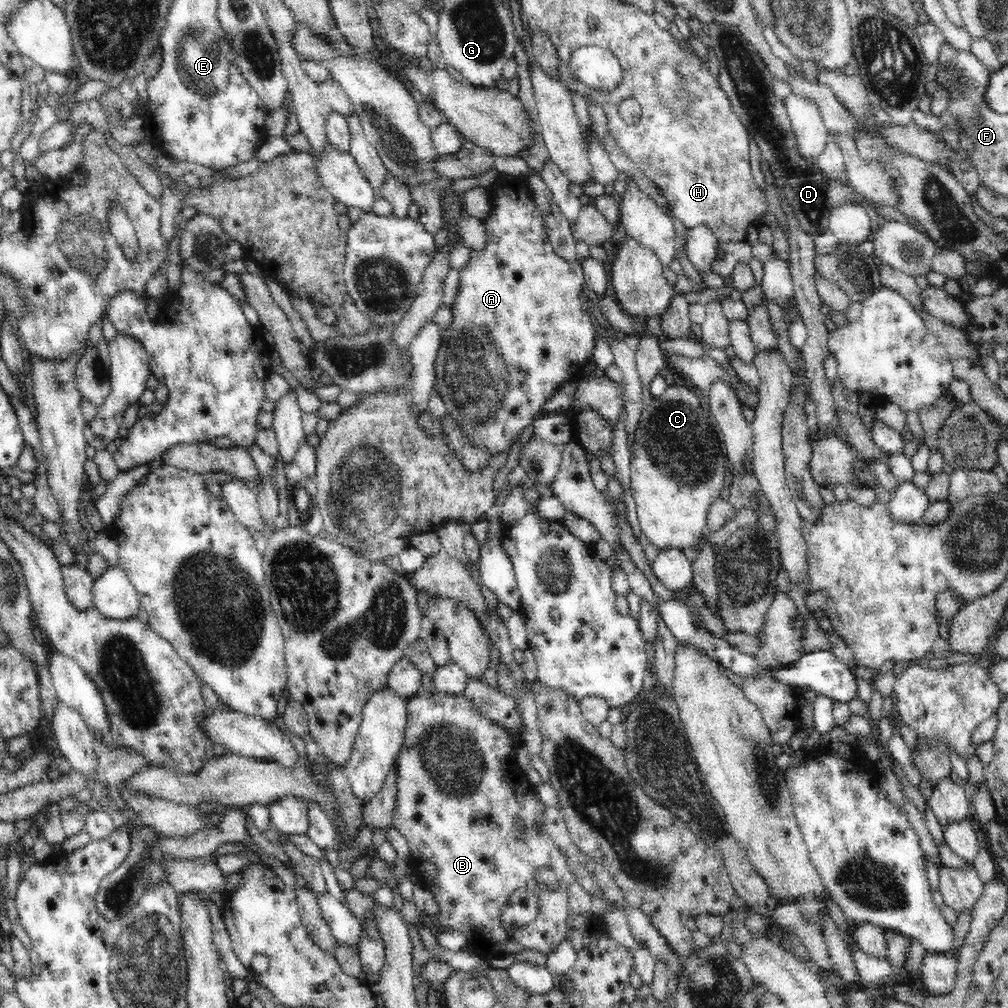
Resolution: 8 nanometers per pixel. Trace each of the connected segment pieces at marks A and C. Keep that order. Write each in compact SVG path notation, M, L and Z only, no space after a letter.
M504 176L494 184L492 196L492 212L486 218L486 230L488 230L488 244L482 250L482 254L470 254L470 263L460 274L460 288L456 292L456 298L452 302L453 320L450 326L442 332L440 338L440 350L436 356L436 380L435 388L446 404L446 411L452 419L462 427L464 435L474 443L474 446L490 451L490 458L499 455L508 450L516 441L516 438L522 434L524 428L531 424L543 412L543 406L547 400L558 390L562 384L568 382L570 378L576 376L574 370L583 370L584 366L590 362L590 355L594 350L596 331L591 323L589 313L582 310L582 299L585 279L582 266L576 262L569 262L561 258L548 239L546 226L542 222L542 216L534 204L534 200L528 194L529 188L526 188L524 180L518 180L514 176Z
M669 386L659 398L653 398L648 406L645 406L641 413L640 422L634 432L634 446L632 446L631 458L631 493L636 501L636 511L638 511L639 523L642 532L646 538L658 548L658 550L666 550L670 548L685 549L686 547L696 546L696 542L700 540L701 535L705 533L708 522L708 510L714 504L714 500L720 498L720 492L724 488L724 480L726 480L726 471L730 471L731 467L727 460L724 444L718 436L714 436L716 430L712 430L712 422L708 422L708 414L704 414L704 406L700 404L700 400L696 398L693 389L683 386Z

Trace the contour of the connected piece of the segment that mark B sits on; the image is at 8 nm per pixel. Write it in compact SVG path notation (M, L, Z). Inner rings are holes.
M435 689L433 692L420 692L418 694L412 695L407 700L407 713L408 720L404 743L402 749L400 750L398 758L395 760L395 771L396 771L396 804L392 813L393 825L401 832L401 834L406 838L407 843L411 851L411 857L408 860L408 866L413 871L413 874L417 876L420 881L419 884L430 890L436 898L436 903L440 905L440 914L436 916L427 916L425 912L420 912L417 920L417 927L419 923L423 922L425 924L424 928L430 929L432 934L443 933L446 929L452 930L456 929L460 931L467 940L467 946L474 954L478 954L486 960L494 957L500 957L504 955L509 955L512 953L522 952L523 950L538 950L546 955L552 954L558 945L566 939L566 932L568 932L568 890L570 886L575 882L576 876L574 871L570 871L570 865L566 861L566 855L560 847L556 846L556 842L552 841L550 834L544 828L545 816L544 810L546 810L546 805L538 799L538 793L536 793L534 787L528 782L524 771L517 768L515 763L515 736L512 733L506 733L506 729L502 729L502 726L498 727L498 724L490 719L484 717L478 709L468 700L463 694L458 694L458 696L453 696L452 694L441 694ZM516 817L522 817L524 821L524 831L526 831L526 838L516 838L513 835L513 822ZM541 824L542 830L536 831L536 826ZM552 867L561 878L561 888L557 891L549 891L548 888L540 889L535 876L544 868ZM520 889L525 889L526 891L535 894L536 899L539 900L539 911L537 912L536 918L526 926L514 927L508 929L508 927L503 926L503 921L501 918L502 908L507 904L508 898L512 896L516 891Z

